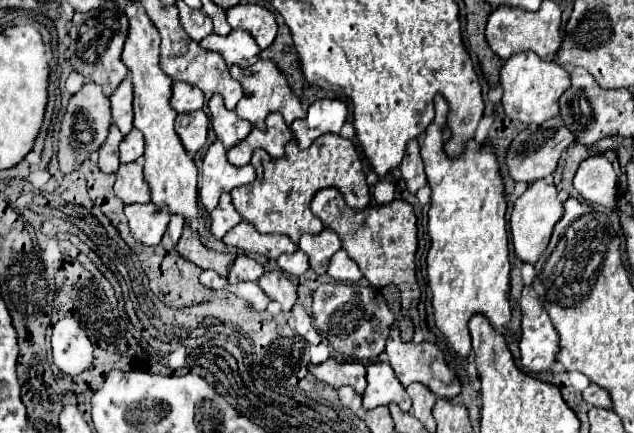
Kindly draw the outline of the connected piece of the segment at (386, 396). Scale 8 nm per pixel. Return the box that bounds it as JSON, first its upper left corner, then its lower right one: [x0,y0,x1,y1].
[363,363,411,411]

